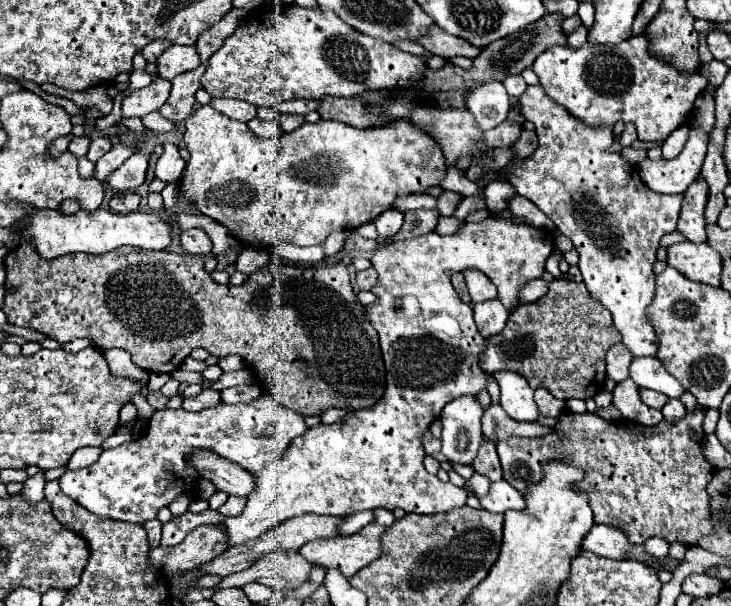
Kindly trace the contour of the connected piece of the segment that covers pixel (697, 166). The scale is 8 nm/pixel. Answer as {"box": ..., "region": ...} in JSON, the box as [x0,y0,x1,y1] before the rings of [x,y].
{"box":[640,129,708,193],"region":[[[690,129],[688,141],[676,159],[640,163],[642,181],[656,193],[684,193],[688,185],[698,177],[706,157],[708,135],[702,129]]]}

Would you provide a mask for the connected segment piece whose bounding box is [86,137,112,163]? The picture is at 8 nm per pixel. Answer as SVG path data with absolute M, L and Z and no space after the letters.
M98 137L98 139L94 139L94 141L92 141L90 151L88 151L88 155L86 155L86 157L88 157L90 161L94 161L94 163L96 163L96 161L98 161L104 153L108 153L110 149L112 149L112 143L110 143L108 139L104 139L104 137Z

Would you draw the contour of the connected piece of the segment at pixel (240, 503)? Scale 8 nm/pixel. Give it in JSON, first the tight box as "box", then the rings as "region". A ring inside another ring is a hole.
{"box":[220,497,247,517],"region":[[[228,497],[226,505],[220,509],[220,513],[225,517],[235,516],[237,513],[240,514],[245,508],[247,499],[238,499],[238,497]]]}

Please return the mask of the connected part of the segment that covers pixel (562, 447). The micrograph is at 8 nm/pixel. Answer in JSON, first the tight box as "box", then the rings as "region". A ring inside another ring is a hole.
{"box":[496,411,714,547],"region":[[[564,411],[560,417],[558,417],[558,423],[554,425],[554,429],[548,433],[548,435],[542,435],[542,437],[532,437],[532,439],[524,439],[524,437],[510,437],[506,441],[498,441],[496,443],[496,451],[498,451],[498,457],[500,457],[500,463],[502,463],[502,469],[504,469],[504,479],[514,485],[522,495],[528,493],[528,481],[540,481],[542,479],[542,473],[544,473],[544,465],[550,463],[550,461],[566,461],[568,465],[574,465],[578,469],[584,471],[584,479],[576,483],[576,491],[578,493],[586,493],[588,495],[588,501],[590,501],[590,509],[594,513],[594,523],[600,523],[600,525],[610,525],[610,527],[616,527],[620,531],[626,533],[628,541],[632,545],[640,545],[644,543],[646,539],[650,537],[662,537],[666,539],[668,543],[682,543],[686,547],[692,547],[692,545],[698,545],[698,539],[702,535],[710,535],[714,531],[714,525],[710,521],[710,505],[708,505],[708,493],[706,493],[706,485],[708,481],[712,479],[714,475],[714,467],[704,459],[702,455],[702,447],[698,441],[694,441],[690,437],[690,431],[694,429],[694,417],[692,415],[702,415],[704,419],[704,411],[696,411],[696,413],[688,413],[682,423],[676,423],[676,425],[670,425],[666,421],[662,421],[660,425],[654,425],[654,427],[642,427],[642,425],[630,425],[630,423],[606,423],[604,419],[600,419],[598,415],[594,413],[570,413],[570,411]]]}

